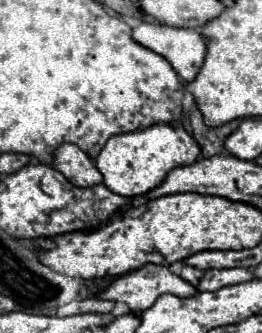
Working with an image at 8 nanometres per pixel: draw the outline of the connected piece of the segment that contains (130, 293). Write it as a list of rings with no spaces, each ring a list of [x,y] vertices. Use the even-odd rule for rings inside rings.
[[[146,264],[134,272],[128,272],[120,278],[116,278],[102,294],[104,300],[114,302],[126,302],[132,312],[144,312],[148,310],[158,296],[162,294],[174,294],[180,298],[190,298],[198,290],[188,284],[178,274],[172,274],[170,268],[160,264]]]

